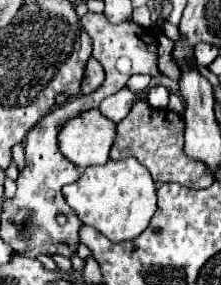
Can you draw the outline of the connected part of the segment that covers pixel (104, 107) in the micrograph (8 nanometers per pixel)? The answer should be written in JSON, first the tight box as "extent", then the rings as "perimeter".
{"extent":[100,87,146,123],"perimeter":[[[122,87],[118,93],[106,97],[106,99],[100,103],[100,111],[102,111],[108,119],[112,119],[112,121],[118,123],[118,121],[122,121],[122,119],[130,113],[132,105],[134,105],[136,101],[140,101],[140,99],[146,101],[146,95],[144,95],[144,93],[138,93],[138,91],[132,91],[130,87]]]}

